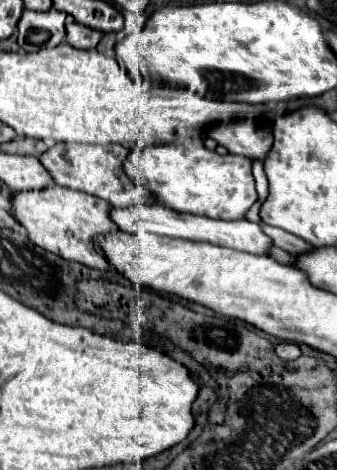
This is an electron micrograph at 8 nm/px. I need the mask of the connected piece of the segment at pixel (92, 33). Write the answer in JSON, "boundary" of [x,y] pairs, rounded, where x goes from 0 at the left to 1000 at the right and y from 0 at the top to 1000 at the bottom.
{"boundary":[[[199,36],[199,91],[223,104],[282,104],[306,79],[300,66],[246,57],[217,45],[217,36]]]}

